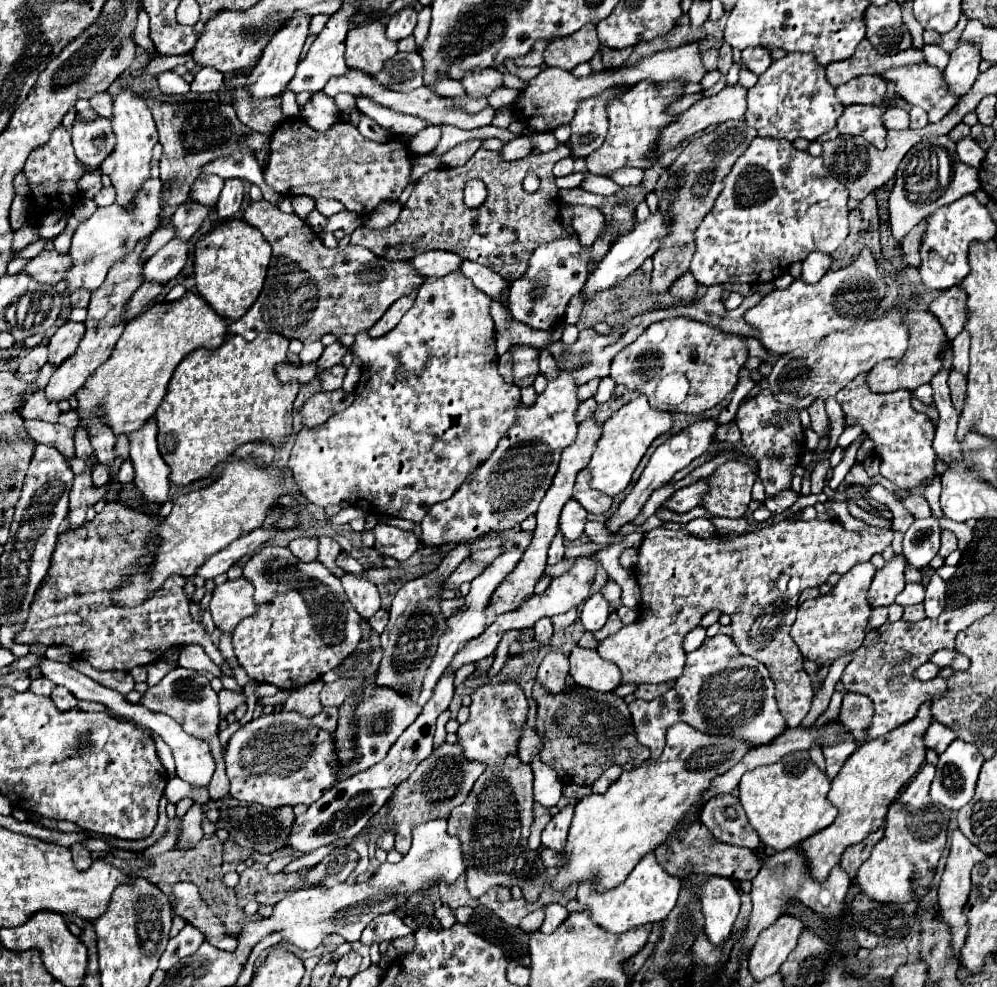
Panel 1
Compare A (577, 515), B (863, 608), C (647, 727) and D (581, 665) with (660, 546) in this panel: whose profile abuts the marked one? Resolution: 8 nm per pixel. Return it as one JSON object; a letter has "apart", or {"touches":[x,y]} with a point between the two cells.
{"A":"apart","B":{"touches":[792,637]},"C":{"touches":[769,674]},"D":{"touches":[612,663]}}

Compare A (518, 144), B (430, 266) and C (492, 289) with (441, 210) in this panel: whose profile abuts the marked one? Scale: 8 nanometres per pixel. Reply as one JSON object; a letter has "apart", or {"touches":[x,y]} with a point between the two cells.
{"A":{"touches":[512,160]},"B":{"touches":[440,249]},"C":{"touches":[488,267]}}

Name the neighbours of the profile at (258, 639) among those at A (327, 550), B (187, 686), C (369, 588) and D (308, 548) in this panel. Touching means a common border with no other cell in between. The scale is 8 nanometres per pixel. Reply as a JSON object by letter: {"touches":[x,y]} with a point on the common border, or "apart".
{"A":{"touches":[327,568]},"B":"apart","C":{"touches":[348,599]},"D":{"touches":[298,558]}}

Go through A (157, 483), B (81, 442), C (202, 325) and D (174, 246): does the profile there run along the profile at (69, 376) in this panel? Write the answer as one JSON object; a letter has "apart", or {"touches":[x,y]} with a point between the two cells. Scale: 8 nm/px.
{"A":"apart","B":"apart","C":{"touches":[104,362]},"D":{"touches":[140,271]}}

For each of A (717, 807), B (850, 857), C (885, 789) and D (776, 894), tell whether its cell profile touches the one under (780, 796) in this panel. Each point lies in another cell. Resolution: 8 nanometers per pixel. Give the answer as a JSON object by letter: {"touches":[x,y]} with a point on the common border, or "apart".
{"A":{"touches":[748,821]},"B":"apart","C":{"touches":[834,818]},"D":{"touches":[787,847]}}

